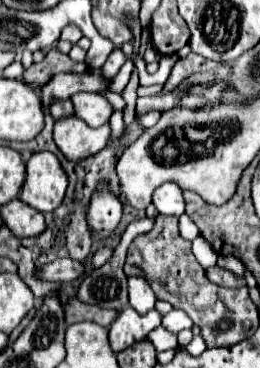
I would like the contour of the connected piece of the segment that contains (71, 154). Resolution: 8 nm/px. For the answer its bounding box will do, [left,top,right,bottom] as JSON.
[54,114,110,160]

